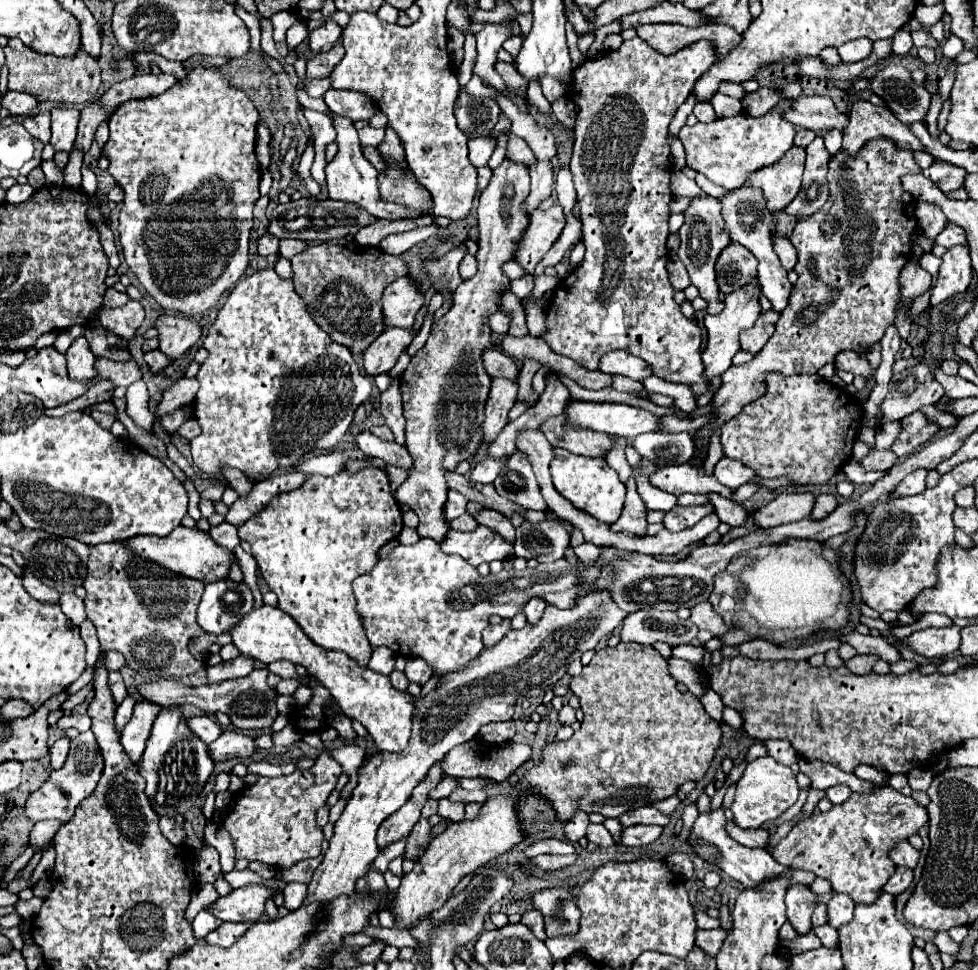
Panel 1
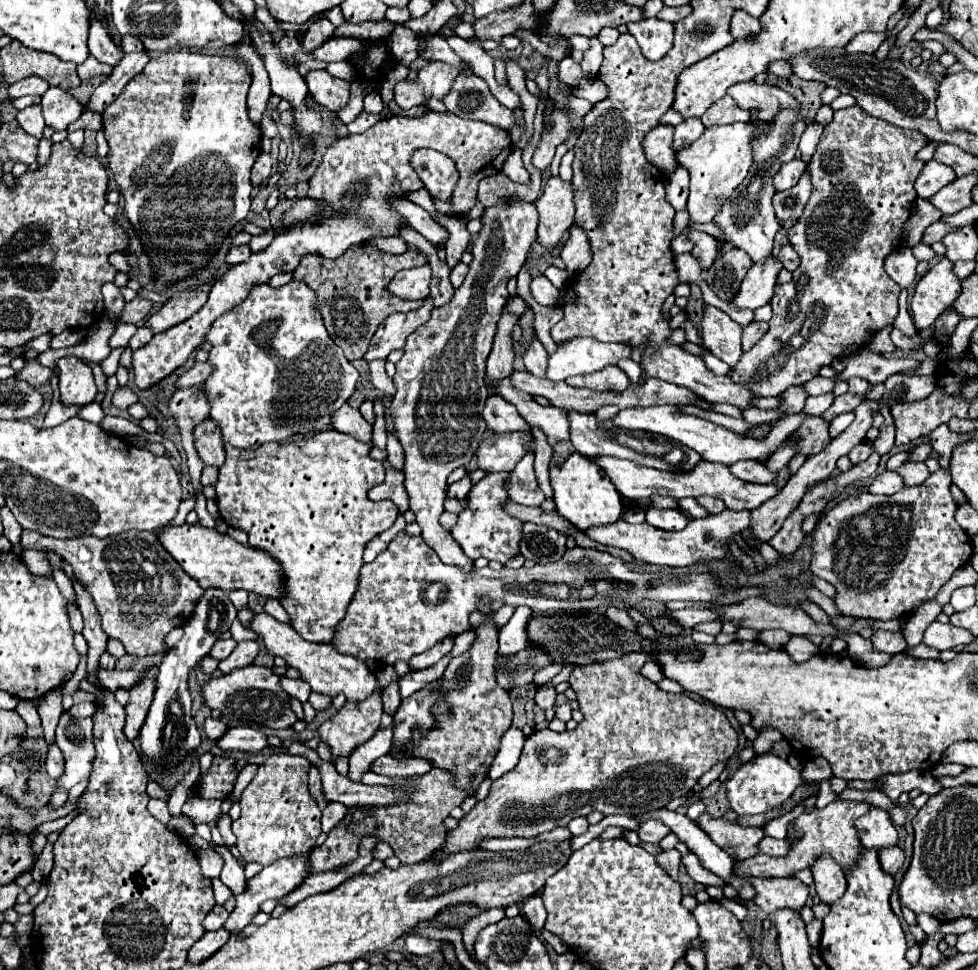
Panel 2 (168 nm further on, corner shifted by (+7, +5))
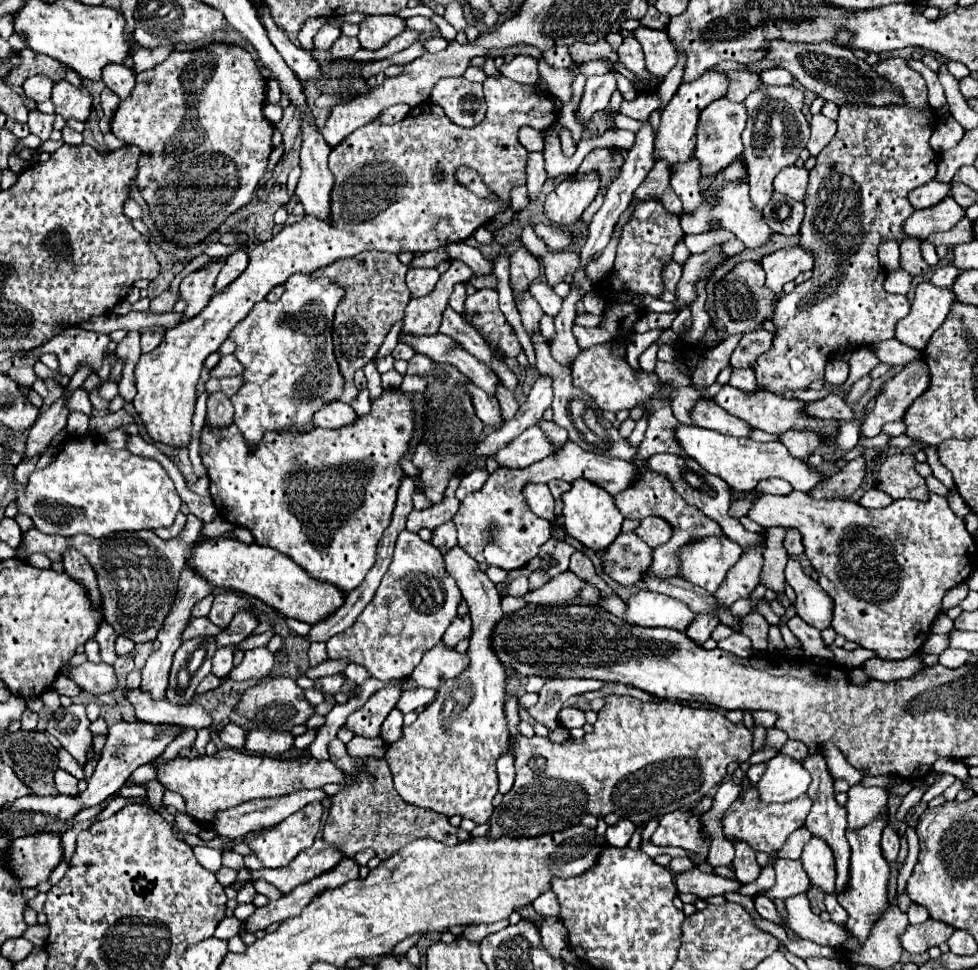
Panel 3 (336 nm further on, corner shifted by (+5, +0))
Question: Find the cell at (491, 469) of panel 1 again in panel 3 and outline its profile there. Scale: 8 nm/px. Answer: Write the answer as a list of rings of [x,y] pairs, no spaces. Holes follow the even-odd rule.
[[[539,426],[527,428],[509,446],[499,450],[493,458],[505,468],[527,468],[553,452],[553,444]]]

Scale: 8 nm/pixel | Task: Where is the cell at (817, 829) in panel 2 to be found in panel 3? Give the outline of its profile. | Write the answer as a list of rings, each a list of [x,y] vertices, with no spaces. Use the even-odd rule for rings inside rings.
[[[691,868],[691,870],[675,874],[677,892],[695,894],[699,898],[725,894],[725,892],[737,892],[739,886],[741,884],[737,880],[727,880],[717,874],[703,874],[699,868]]]

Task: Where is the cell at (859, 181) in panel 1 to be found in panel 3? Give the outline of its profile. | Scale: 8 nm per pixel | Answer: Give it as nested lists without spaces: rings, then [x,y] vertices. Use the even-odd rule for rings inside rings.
[[[885,58],[885,60],[879,60],[877,64],[871,66],[883,80],[887,82],[893,82],[899,90],[901,90],[901,96],[903,96],[903,104],[887,104],[887,106],[871,106],[871,104],[861,104],[861,102],[845,102],[839,106],[839,118],[837,118],[837,134],[835,138],[821,150],[821,154],[817,156],[817,164],[815,168],[809,172],[809,188],[807,188],[807,196],[805,196],[805,220],[801,224],[801,246],[803,248],[809,248],[813,250],[815,254],[815,268],[813,268],[813,276],[811,280],[803,282],[803,284],[797,284],[793,292],[789,294],[783,294],[777,304],[775,304],[775,314],[773,314],[773,324],[777,324],[777,336],[773,340],[773,348],[769,352],[765,352],[763,356],[759,356],[757,364],[753,366],[755,374],[757,374],[757,382],[761,386],[765,386],[767,390],[773,390],[773,392],[783,392],[783,390],[801,390],[801,388],[807,388],[811,382],[815,380],[823,380],[823,370],[825,370],[825,362],[831,358],[831,352],[837,352],[839,348],[849,348],[855,350],[859,348],[861,344],[873,344],[873,342],[881,342],[881,340],[887,340],[887,338],[893,338],[895,334],[895,324],[905,318],[909,314],[909,300],[907,296],[899,296],[899,294],[887,294],[885,288],[883,288],[883,282],[885,282],[885,270],[881,268],[879,264],[879,258],[877,258],[877,248],[879,248],[879,242],[883,238],[891,238],[891,240],[901,240],[901,224],[913,214],[913,206],[909,204],[907,200],[907,194],[917,188],[917,186],[923,186],[927,182],[931,182],[937,174],[937,164],[939,164],[939,152],[935,152],[931,146],[929,146],[929,138],[939,122],[939,116],[937,112],[929,106],[927,102],[927,86],[925,86],[925,80],[919,72],[911,70],[907,66],[907,62],[903,58]]]

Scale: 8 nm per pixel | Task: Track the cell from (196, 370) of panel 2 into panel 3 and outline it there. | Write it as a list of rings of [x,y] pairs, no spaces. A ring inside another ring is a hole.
[[[231,354],[231,356],[221,356],[219,364],[211,370],[213,378],[225,378],[225,376],[241,376],[243,368],[241,362]]]

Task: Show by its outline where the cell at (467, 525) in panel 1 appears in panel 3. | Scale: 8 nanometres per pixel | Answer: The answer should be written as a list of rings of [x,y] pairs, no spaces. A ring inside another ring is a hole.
[[[445,522],[439,528],[435,528],[431,544],[435,548],[453,548],[453,546],[457,546],[457,530],[455,530],[455,526],[451,522]]]

